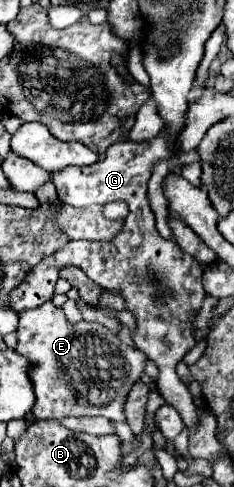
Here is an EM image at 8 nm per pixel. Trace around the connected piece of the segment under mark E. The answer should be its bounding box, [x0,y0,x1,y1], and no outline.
[16,301,148,421]

